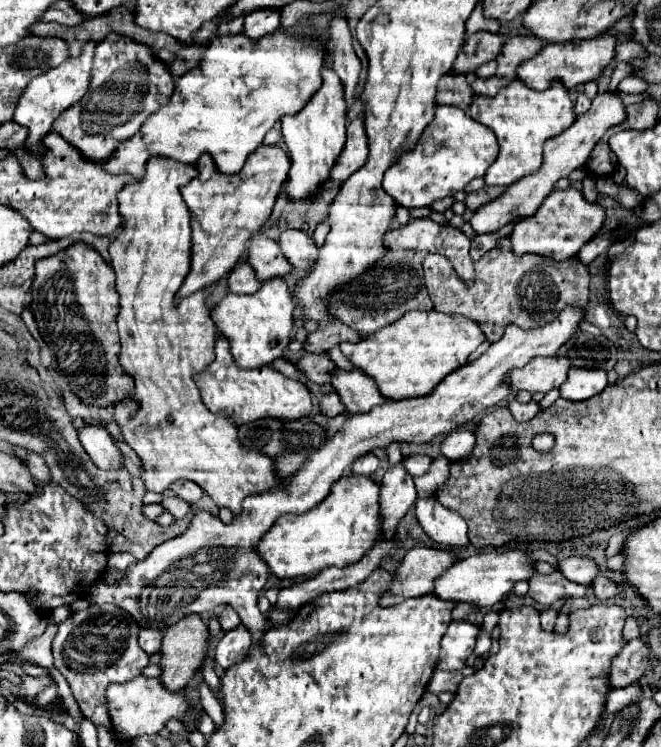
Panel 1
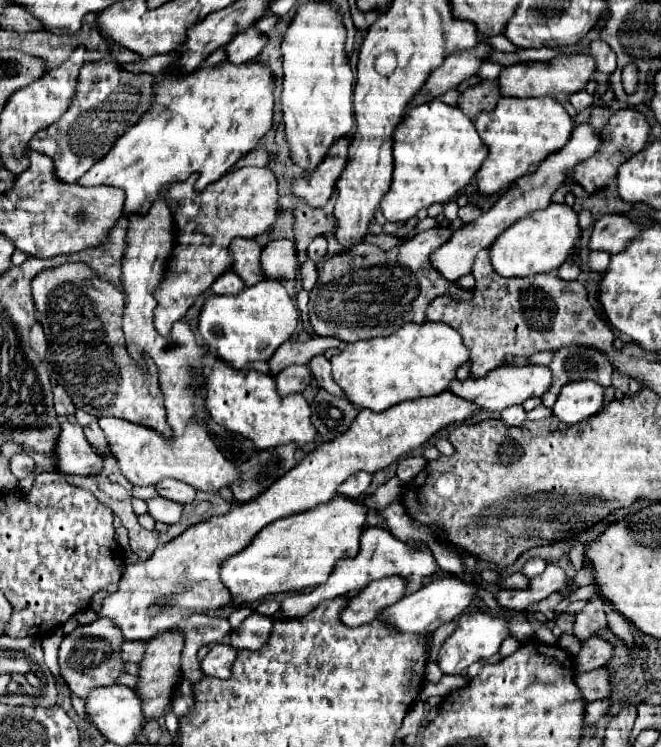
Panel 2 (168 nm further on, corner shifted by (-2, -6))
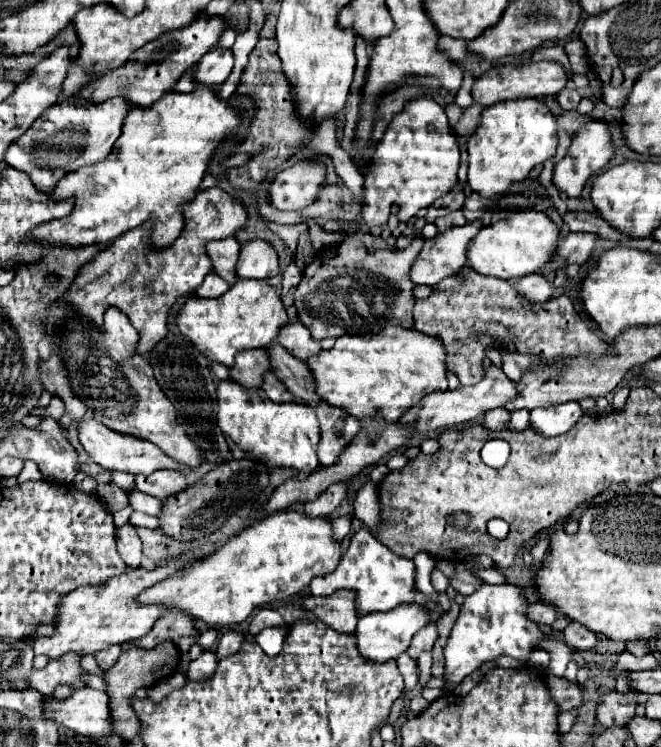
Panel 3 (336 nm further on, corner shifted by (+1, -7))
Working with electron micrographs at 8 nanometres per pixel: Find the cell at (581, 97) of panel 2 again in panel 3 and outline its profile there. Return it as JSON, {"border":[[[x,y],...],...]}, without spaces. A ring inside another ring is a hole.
{"border":[[[562,89],[556,99],[558,99],[558,103],[560,103],[562,109],[576,109],[582,97],[578,95],[576,89]]]}

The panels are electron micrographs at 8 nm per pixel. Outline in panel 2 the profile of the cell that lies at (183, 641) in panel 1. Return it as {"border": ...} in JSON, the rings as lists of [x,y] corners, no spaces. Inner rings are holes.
{"border":[[[167,630],[163,634],[157,634],[155,638],[147,640],[147,650],[139,662],[139,682],[135,686],[135,692],[139,694],[143,706],[141,706],[141,714],[147,720],[157,720],[159,716],[163,716],[169,710],[171,698],[173,698],[173,688],[177,686],[179,678],[181,678],[181,666],[179,666],[179,658],[181,658],[181,650],[183,650],[183,636],[179,636],[179,632],[175,630]]]}

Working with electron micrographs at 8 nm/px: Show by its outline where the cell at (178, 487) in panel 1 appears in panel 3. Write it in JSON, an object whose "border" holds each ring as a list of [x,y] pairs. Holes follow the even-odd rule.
{"border":[[[156,471],[152,475],[136,475],[136,489],[142,493],[148,493],[152,497],[158,497],[166,501],[168,497],[184,491],[188,487],[184,473],[178,471]]]}

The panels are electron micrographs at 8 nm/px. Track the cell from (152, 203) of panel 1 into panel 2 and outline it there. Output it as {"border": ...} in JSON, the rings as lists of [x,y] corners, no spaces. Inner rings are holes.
{"border":[[[163,196],[155,200],[147,216],[131,216],[129,218],[129,230],[127,230],[127,248],[123,254],[123,292],[125,292],[125,314],[123,314],[123,332],[127,338],[127,348],[135,360],[145,368],[145,362],[151,358],[159,370],[159,384],[161,392],[165,396],[165,408],[171,422],[171,428],[175,432],[173,440],[157,436],[155,430],[131,424],[119,418],[99,418],[99,426],[105,434],[107,446],[111,456],[119,464],[119,472],[137,486],[149,486],[157,484],[161,478],[175,478],[181,482],[191,484],[195,490],[203,492],[219,492],[223,486],[229,486],[231,482],[239,480],[237,468],[233,462],[229,462],[219,448],[215,446],[213,438],[209,438],[209,430],[203,422],[203,402],[205,396],[191,396],[189,380],[195,376],[195,372],[203,372],[201,358],[207,352],[205,348],[197,346],[195,336],[191,328],[185,322],[177,322],[171,330],[169,338],[163,338],[153,328],[153,310],[157,306],[157,300],[153,296],[153,290],[159,286],[159,280],[163,280],[163,272],[167,272],[167,256],[171,254],[175,230],[171,220],[171,210]]]}

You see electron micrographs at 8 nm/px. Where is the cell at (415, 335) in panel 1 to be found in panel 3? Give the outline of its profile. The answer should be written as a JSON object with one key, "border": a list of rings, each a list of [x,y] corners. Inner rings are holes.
{"border":[[[386,327],[376,335],[340,337],[330,351],[310,357],[308,367],[316,377],[318,395],[358,417],[374,439],[384,421],[396,421],[424,395],[448,389],[446,381],[446,349],[438,337],[416,329]]]}

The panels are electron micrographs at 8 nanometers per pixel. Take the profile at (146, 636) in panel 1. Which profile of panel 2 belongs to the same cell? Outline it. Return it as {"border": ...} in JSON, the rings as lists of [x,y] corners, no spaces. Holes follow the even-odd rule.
{"border":[[[123,642],[121,646],[123,662],[139,662],[143,658],[143,652],[145,652],[143,642]]]}

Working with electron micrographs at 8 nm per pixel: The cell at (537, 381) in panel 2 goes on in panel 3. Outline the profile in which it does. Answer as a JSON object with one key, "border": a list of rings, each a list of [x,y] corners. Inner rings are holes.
{"border":[[[500,375],[500,377],[484,377],[480,383],[476,385],[460,385],[458,389],[454,391],[436,391],[436,393],[430,393],[428,397],[424,397],[418,405],[414,405],[412,409],[408,409],[400,421],[402,423],[408,423],[408,425],[414,425],[418,431],[436,431],[440,427],[446,427],[446,425],[454,425],[454,423],[466,423],[466,421],[472,421],[476,419],[480,413],[484,415],[486,411],[490,409],[496,409],[496,407],[504,407],[506,401],[512,401],[512,397],[516,397],[516,383],[512,379],[508,379],[506,375]]]}

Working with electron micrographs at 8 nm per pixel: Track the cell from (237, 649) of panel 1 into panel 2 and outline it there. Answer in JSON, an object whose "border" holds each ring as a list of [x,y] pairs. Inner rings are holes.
{"border":[[[215,644],[211,646],[209,654],[201,660],[201,670],[205,676],[227,678],[231,676],[233,662],[235,662],[235,648],[227,644]]]}

